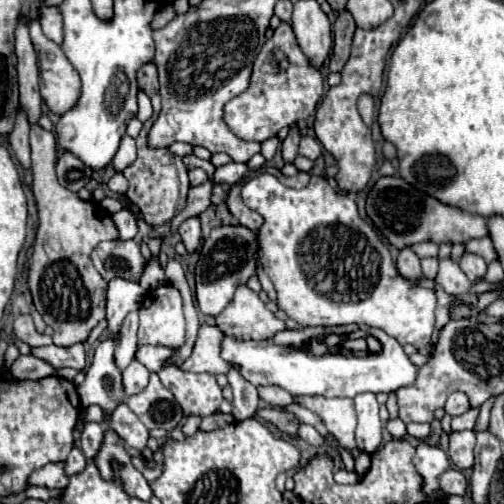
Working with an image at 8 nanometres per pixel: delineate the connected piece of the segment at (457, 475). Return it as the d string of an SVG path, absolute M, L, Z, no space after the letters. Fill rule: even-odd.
M447 469L441 477L439 477L441 489L445 495L465 495L467 491L467 479L463 477L463 473L459 469Z

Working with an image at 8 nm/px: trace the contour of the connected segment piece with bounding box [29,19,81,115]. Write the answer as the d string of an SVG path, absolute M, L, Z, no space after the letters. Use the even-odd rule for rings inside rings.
M37 19L29 23L29 29L31 41L37 51L41 97L55 115L63 115L79 101L81 91L79 73L75 71L75 67L71 67L69 59L63 55L63 49L43 35Z

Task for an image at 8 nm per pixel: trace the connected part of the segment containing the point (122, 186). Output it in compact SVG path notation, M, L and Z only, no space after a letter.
M117 172L111 179L109 179L107 187L114 193L124 195L128 189L128 181L123 177L121 172Z

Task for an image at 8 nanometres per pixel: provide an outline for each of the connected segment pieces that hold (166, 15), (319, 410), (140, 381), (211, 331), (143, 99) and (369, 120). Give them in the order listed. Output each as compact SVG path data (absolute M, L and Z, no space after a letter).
M169 3L165 9L161 9L157 15L155 15L155 19L153 19L153 27L155 29L159 29L159 27L163 27L163 25L167 25L171 19L175 19L177 17L177 13L175 13L175 9L173 9L173 3Z
M295 397L297 403L317 413L331 435L341 443L345 449L355 449L355 425L357 415L353 407L353 399L327 399L327 397Z
M133 359L127 365L127 369L123 369L123 387L127 397L143 391L147 387L147 381L149 381L149 371L137 359Z
M201 325L199 335L195 341L195 349L189 359L185 359L179 369L191 371L191 373L227 373L229 365L219 357L223 331L217 325Z
M139 91L139 93L137 93L137 103L139 103L137 119L143 123L143 121L147 121L147 119L151 117L151 113L153 113L153 109L151 109L151 99L149 99L143 91Z
M367 95L367 97L361 97L359 99L359 115L363 119L363 123L367 127L373 125L373 117L375 117L375 105L373 105L373 99Z

